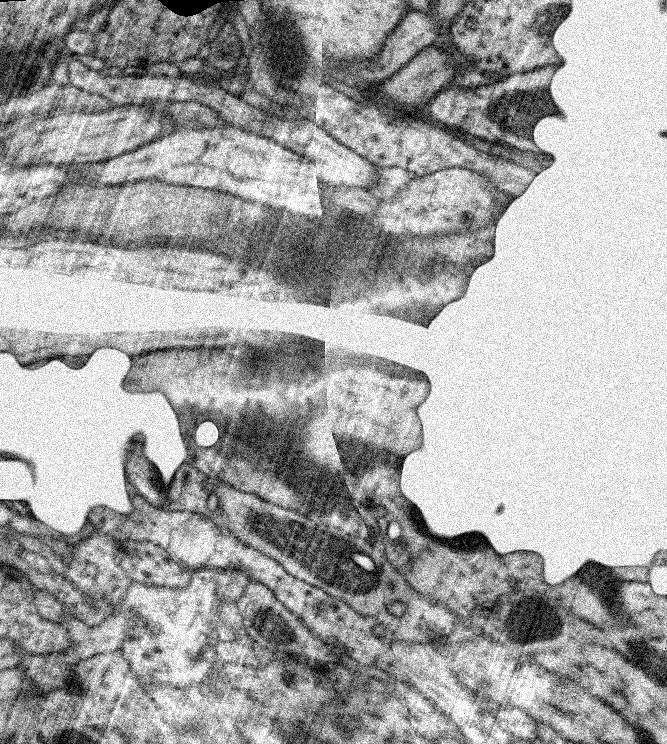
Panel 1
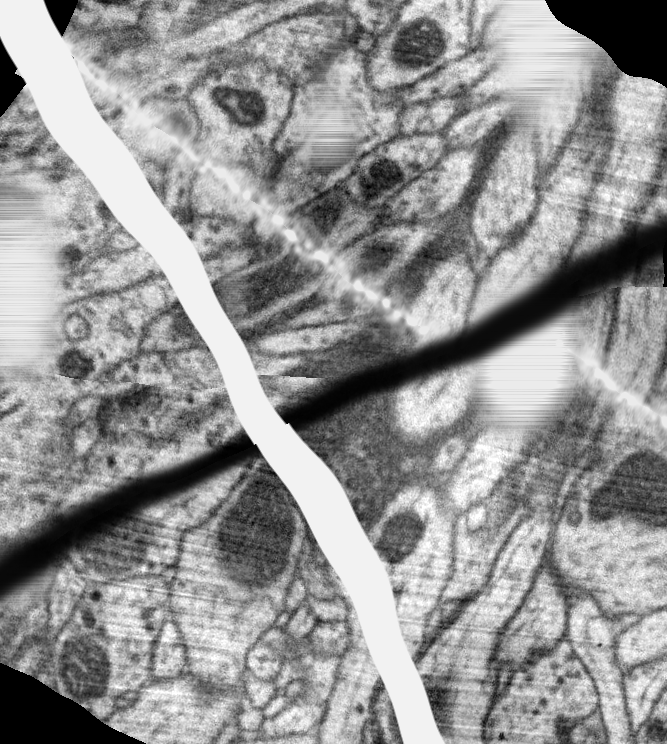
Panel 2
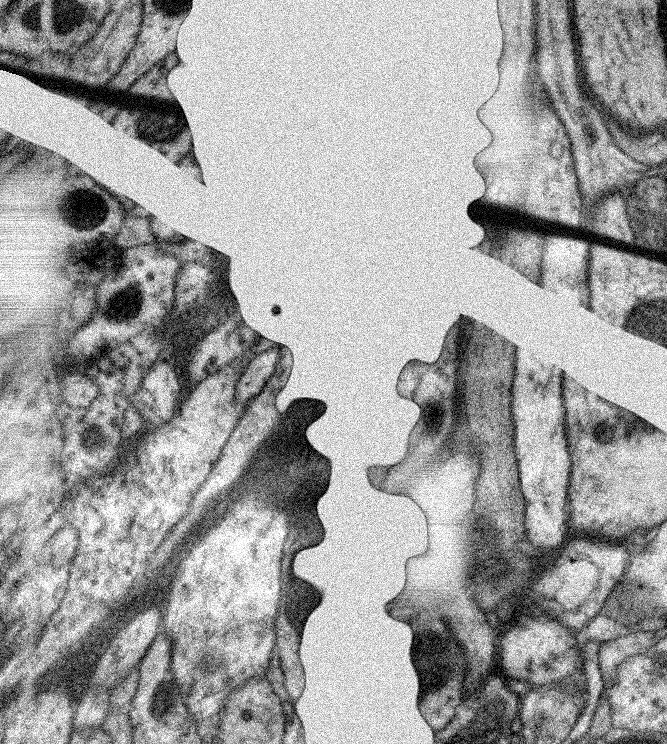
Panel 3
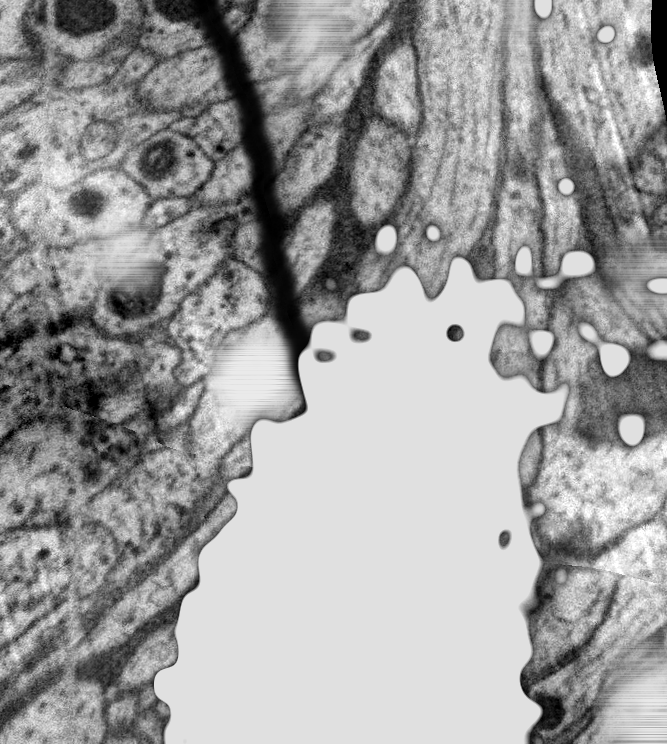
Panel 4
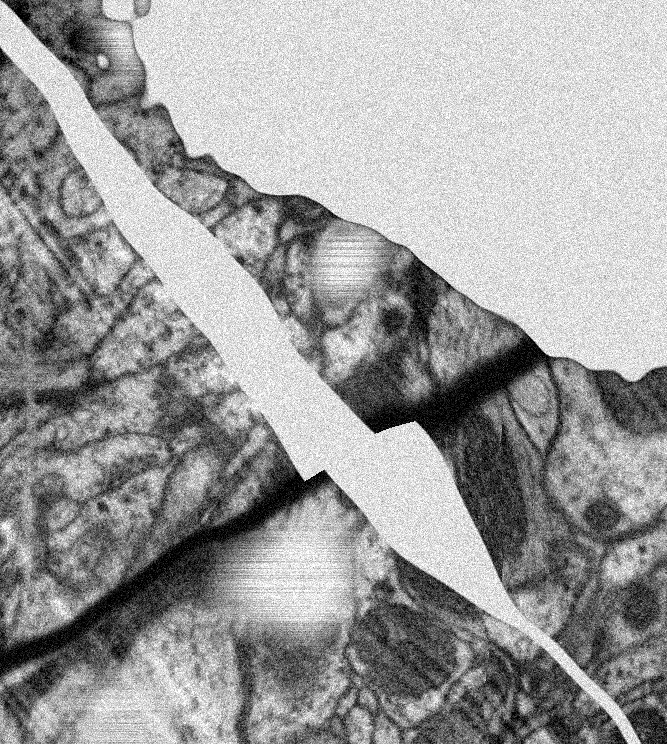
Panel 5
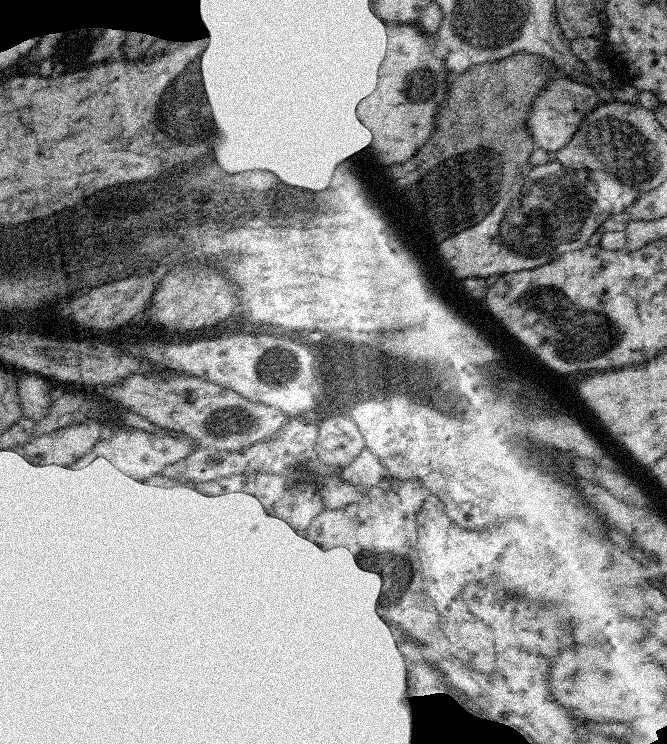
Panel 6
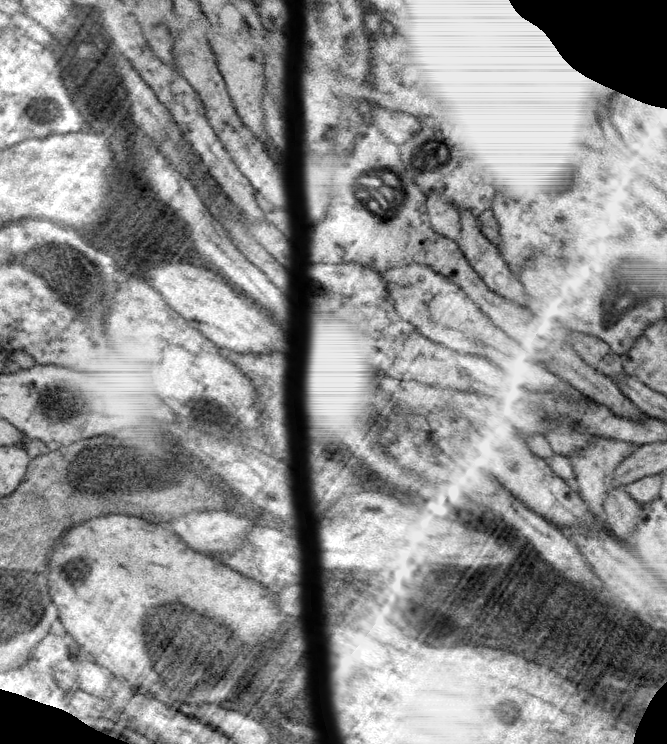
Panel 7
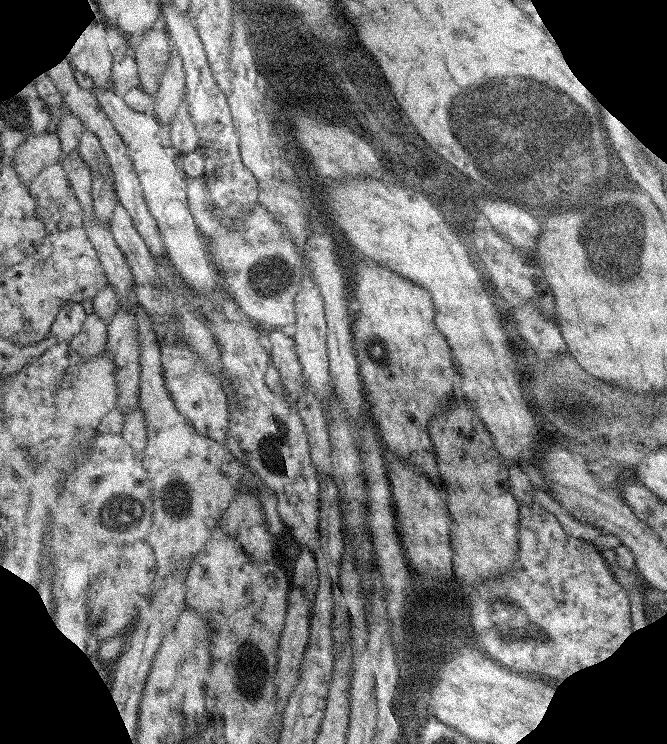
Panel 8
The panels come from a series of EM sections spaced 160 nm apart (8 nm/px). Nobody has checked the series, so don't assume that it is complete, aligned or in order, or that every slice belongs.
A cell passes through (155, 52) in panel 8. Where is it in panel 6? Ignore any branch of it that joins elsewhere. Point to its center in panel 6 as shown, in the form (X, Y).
(34, 391)

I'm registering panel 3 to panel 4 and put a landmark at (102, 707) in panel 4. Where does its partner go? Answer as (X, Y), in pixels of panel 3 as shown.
(58, 736)

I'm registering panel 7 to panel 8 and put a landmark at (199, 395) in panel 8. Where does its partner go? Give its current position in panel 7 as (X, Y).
(415, 298)

